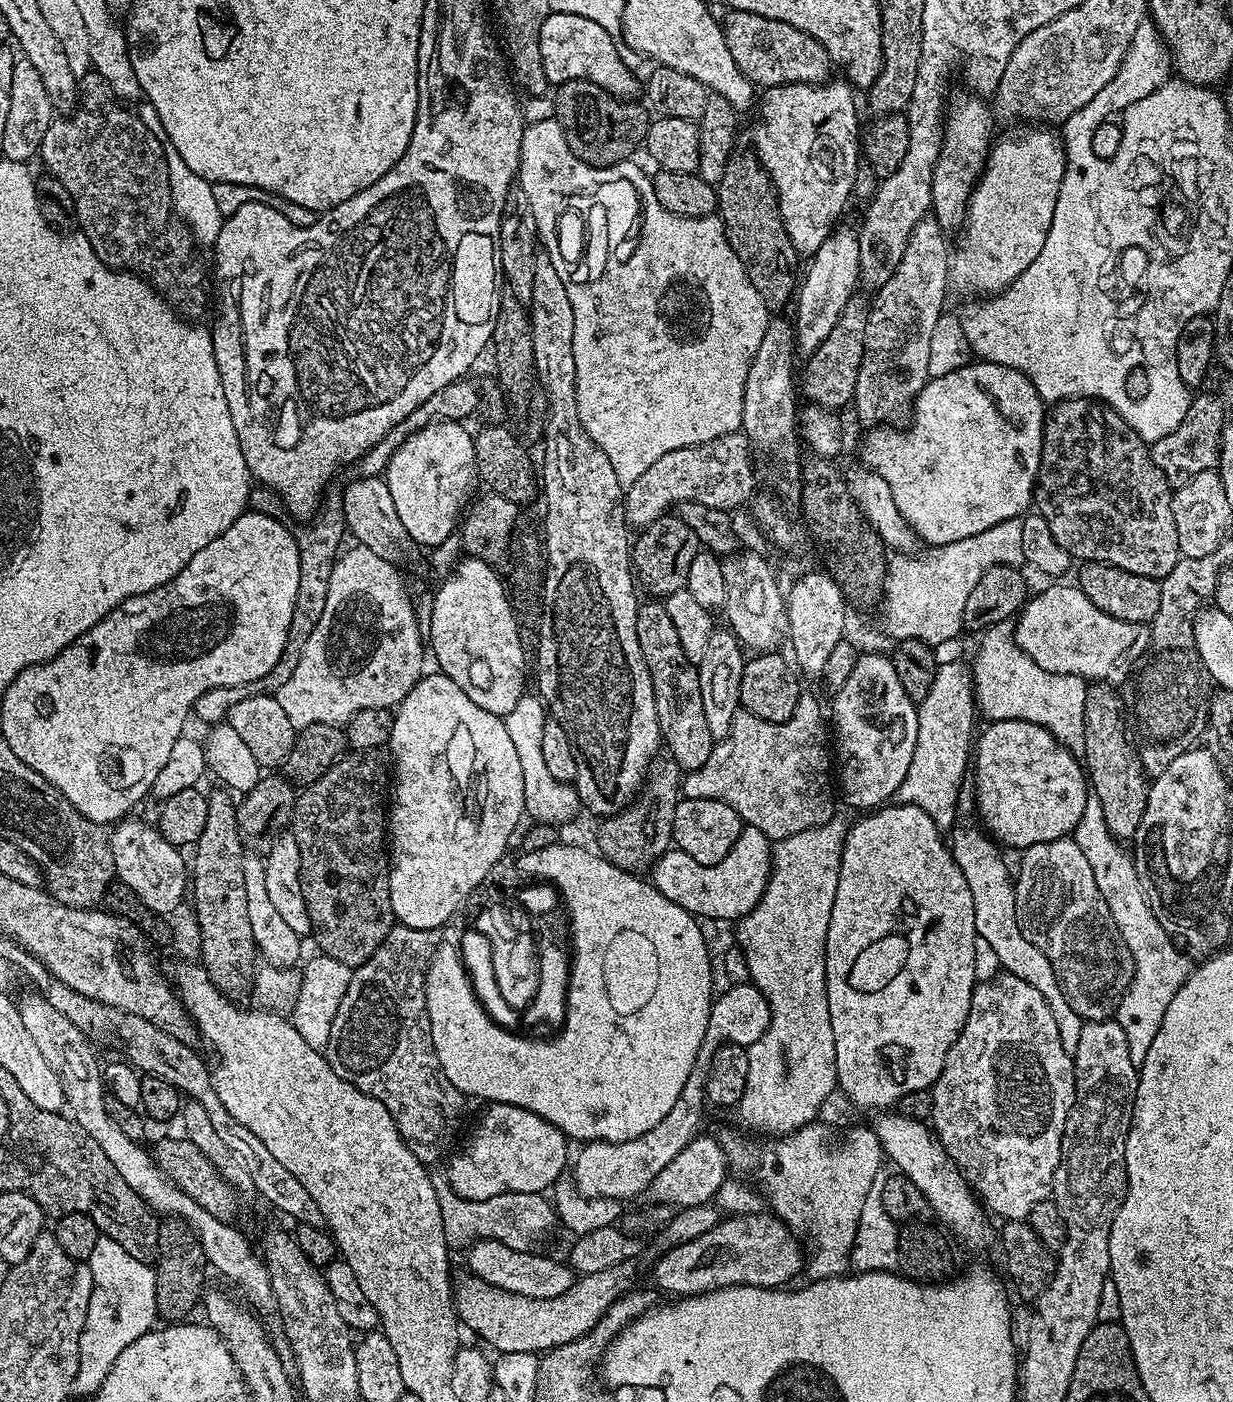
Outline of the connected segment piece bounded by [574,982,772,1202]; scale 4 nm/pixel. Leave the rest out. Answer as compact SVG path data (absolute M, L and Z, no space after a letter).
M751 982L732 984L724 993L717 995L712 1001L710 1018L706 1026L706 1034L702 1046L698 1050L696 1065L692 1067L690 1078L686 1078L686 1086L682 1086L682 1094L678 1094L678 1102L670 1109L670 1114L654 1126L654 1130L646 1130L638 1138L630 1138L626 1142L606 1142L593 1140L585 1143L580 1153L575 1153L574 1175L575 1189L582 1196L610 1198L627 1202L635 1196L643 1197L647 1193L650 1182L671 1162L701 1131L700 1123L704 1120L706 1097L704 1095L704 1074L707 1072L712 1055L723 1044L747 1046L758 1042L772 1021L772 1008L756 985Z

